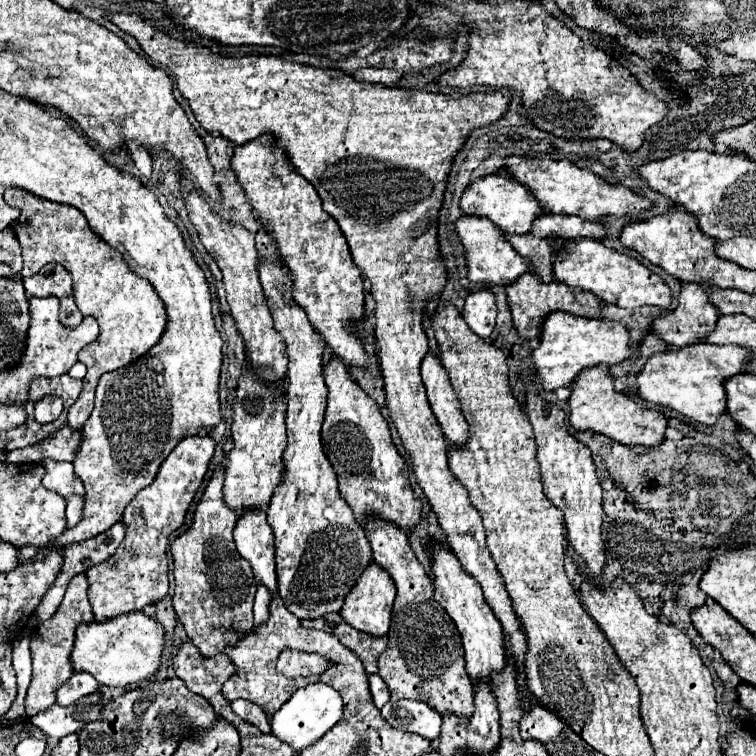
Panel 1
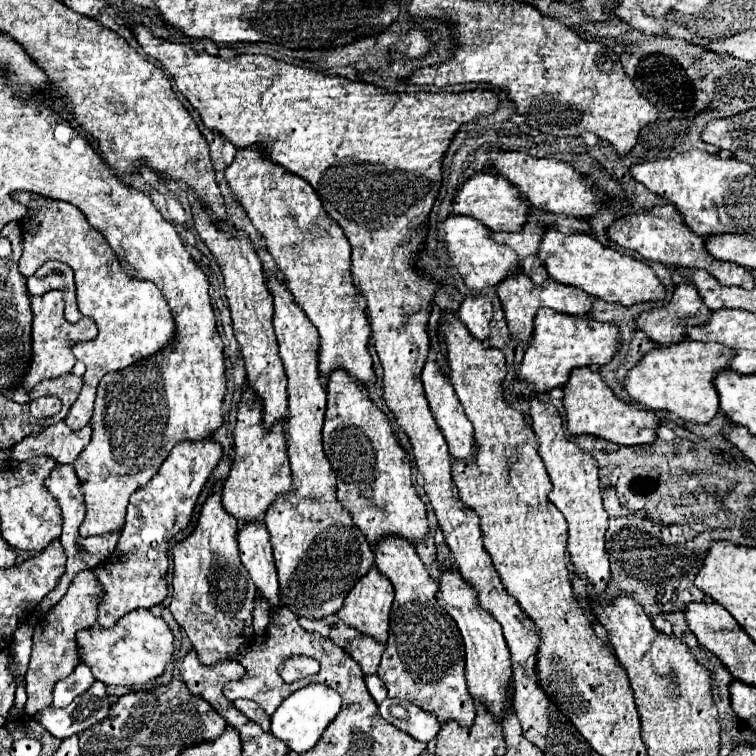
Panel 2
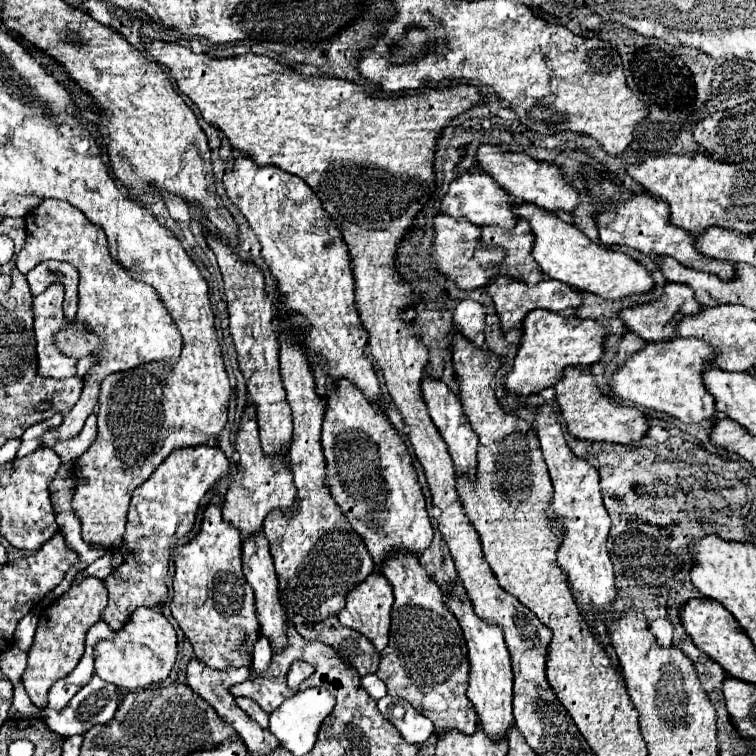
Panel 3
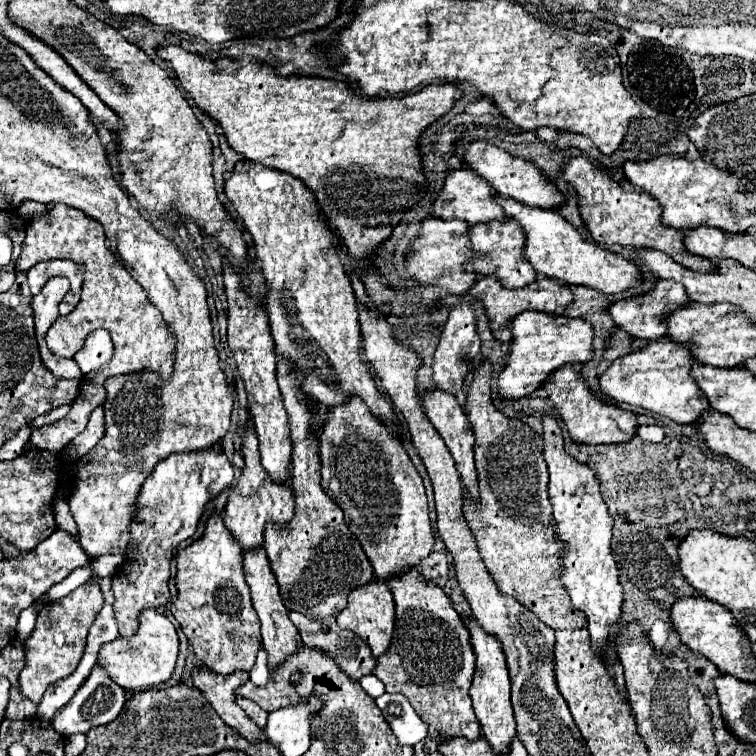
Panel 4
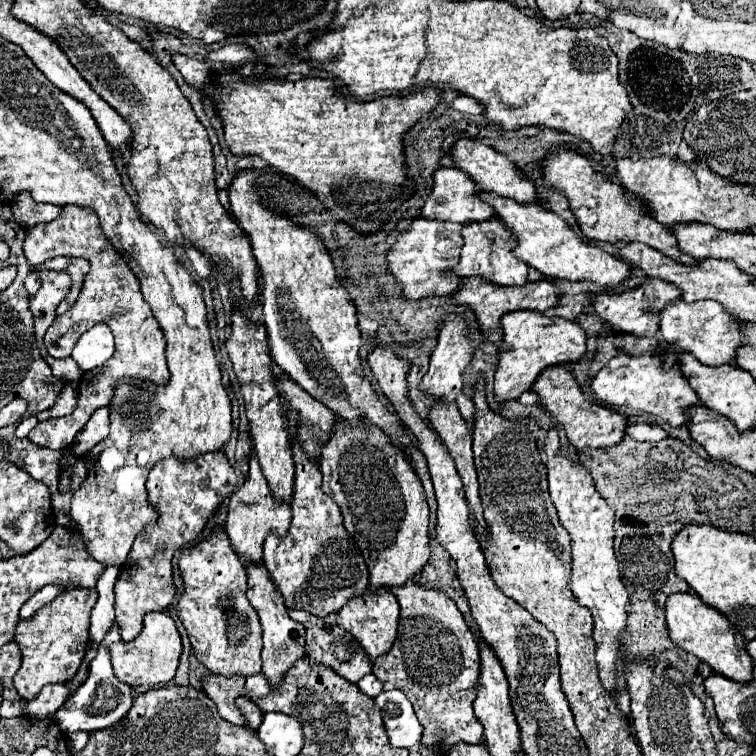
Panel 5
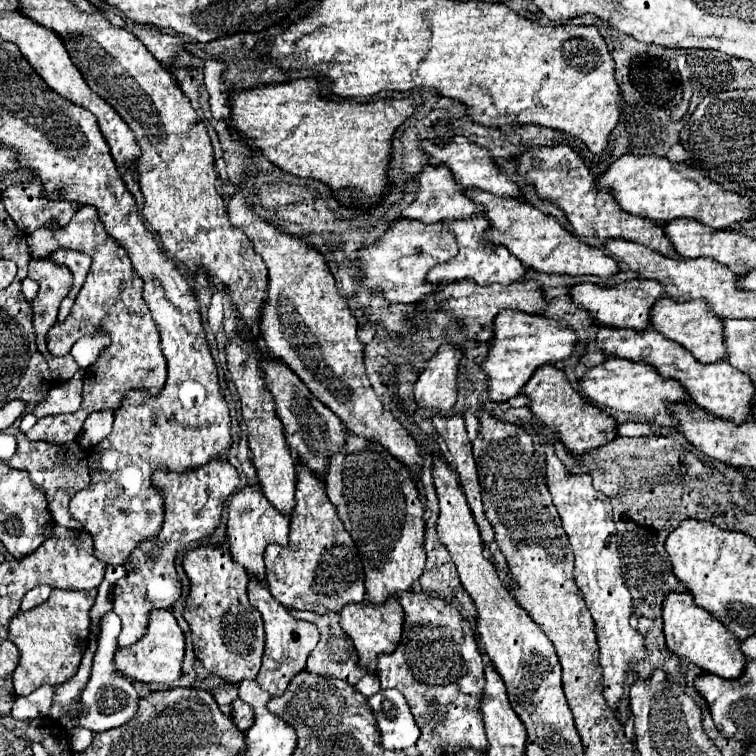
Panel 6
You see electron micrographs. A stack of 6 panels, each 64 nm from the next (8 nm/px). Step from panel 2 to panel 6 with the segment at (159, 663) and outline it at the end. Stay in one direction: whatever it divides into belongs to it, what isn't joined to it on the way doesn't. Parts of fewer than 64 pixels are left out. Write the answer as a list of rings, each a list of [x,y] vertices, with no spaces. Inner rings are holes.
[[[156,610],[150,616],[148,632],[136,644],[128,648],[118,648],[114,654],[114,666],[118,672],[132,680],[140,680],[144,684],[172,684],[182,676],[182,660],[184,660],[184,632],[178,626],[172,610]]]

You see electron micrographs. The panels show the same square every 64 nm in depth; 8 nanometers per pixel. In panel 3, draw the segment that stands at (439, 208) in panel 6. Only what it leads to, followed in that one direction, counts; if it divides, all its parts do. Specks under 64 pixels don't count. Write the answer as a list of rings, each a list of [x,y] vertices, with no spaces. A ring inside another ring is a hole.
[[[466,172],[460,174],[458,178],[454,178],[448,186],[446,196],[442,198],[442,214],[452,216],[452,218],[466,218],[478,226],[484,224],[494,224],[494,226],[502,226],[502,228],[512,228],[512,224],[516,224],[516,216],[512,216],[512,212],[508,212],[508,200],[512,200],[494,180],[490,180],[488,174],[484,172]]]

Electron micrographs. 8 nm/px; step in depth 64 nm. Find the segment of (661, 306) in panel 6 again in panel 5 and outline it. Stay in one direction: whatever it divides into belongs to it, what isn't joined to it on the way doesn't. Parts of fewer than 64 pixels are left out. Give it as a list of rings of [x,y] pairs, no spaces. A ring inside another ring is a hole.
[[[676,300],[666,304],[660,310],[660,338],[668,344],[676,344],[678,350],[690,352],[706,366],[720,366],[734,362],[736,348],[740,344],[738,320],[728,316],[724,308],[714,300],[698,300],[698,302],[684,302]]]

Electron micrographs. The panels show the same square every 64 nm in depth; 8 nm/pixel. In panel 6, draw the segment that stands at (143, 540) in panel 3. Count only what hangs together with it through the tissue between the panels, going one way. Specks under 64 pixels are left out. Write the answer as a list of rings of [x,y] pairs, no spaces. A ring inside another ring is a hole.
[[[226,458],[210,460],[206,466],[176,474],[176,472],[154,472],[158,488],[164,490],[166,518],[158,540],[144,542],[128,560],[126,576],[120,578],[114,586],[114,612],[122,620],[122,632],[118,636],[118,648],[126,648],[136,644],[144,632],[148,630],[150,612],[156,608],[172,608],[182,598],[182,584],[176,572],[176,556],[186,546],[208,538],[218,522],[224,508],[224,502],[236,492],[240,486],[240,474]]]

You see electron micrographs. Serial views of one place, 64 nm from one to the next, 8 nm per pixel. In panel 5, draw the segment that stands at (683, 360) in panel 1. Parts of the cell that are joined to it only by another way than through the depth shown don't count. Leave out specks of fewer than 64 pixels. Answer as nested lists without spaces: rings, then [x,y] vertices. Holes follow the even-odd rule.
[[[658,352],[640,354],[636,358],[626,356],[626,354],[614,356],[590,380],[590,388],[592,388],[592,392],[596,392],[596,398],[604,406],[610,406],[610,408],[624,406],[624,408],[632,408],[632,410],[642,410],[642,412],[648,412],[652,416],[666,420],[670,426],[682,426],[686,420],[684,408],[698,404],[696,392],[688,386],[688,382],[684,382],[684,376],[680,374],[678,368],[672,368],[668,372],[662,370],[662,360],[660,360]]]

